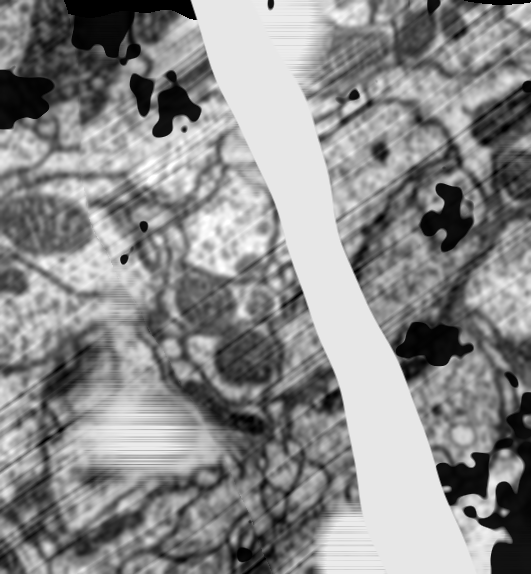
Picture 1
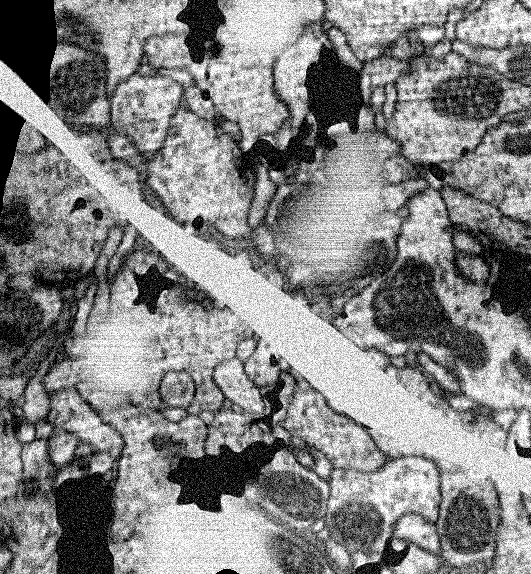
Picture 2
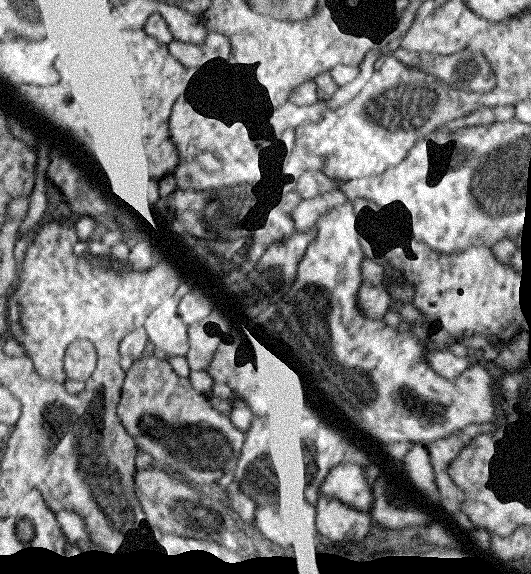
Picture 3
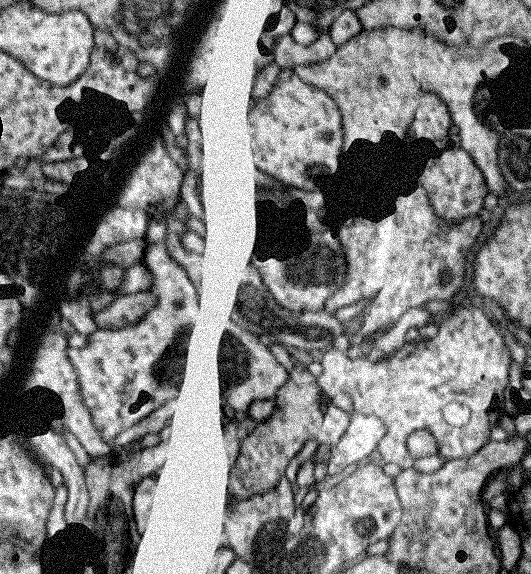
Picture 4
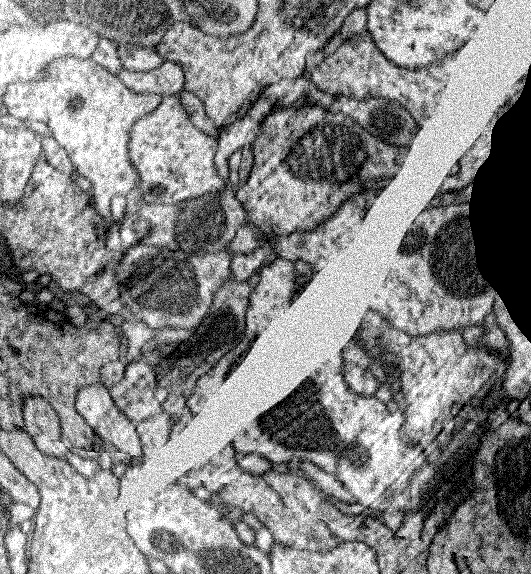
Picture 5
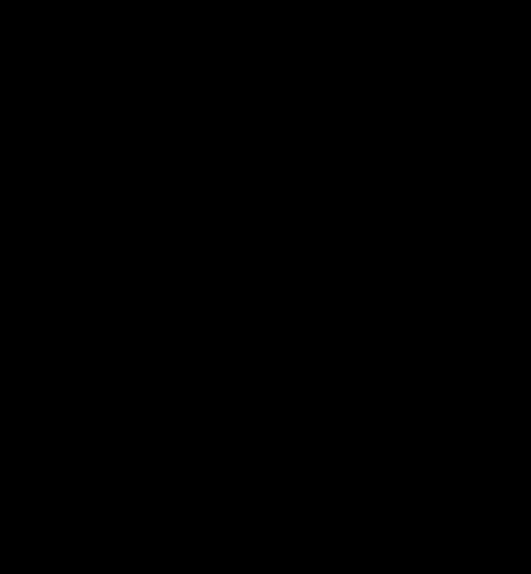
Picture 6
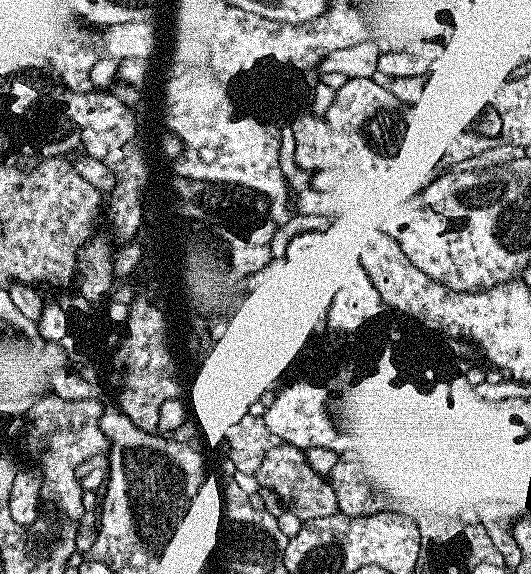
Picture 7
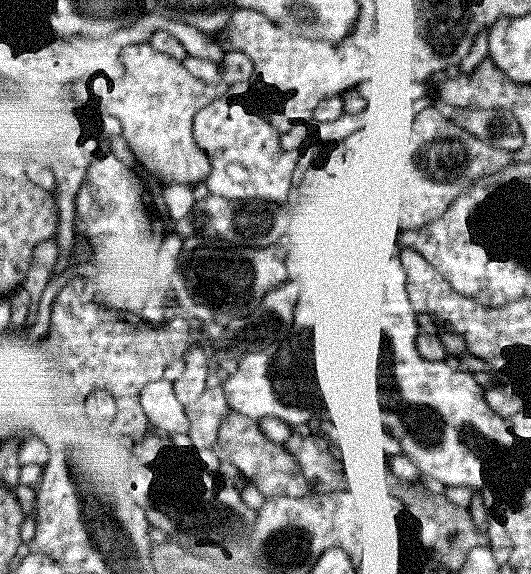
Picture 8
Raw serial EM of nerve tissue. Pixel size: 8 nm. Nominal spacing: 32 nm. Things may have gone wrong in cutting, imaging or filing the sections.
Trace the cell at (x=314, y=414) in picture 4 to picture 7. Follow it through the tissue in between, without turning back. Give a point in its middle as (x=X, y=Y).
(x=302, y=490)

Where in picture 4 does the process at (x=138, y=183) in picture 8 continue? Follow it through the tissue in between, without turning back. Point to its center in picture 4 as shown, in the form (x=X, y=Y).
(x=411, y=257)

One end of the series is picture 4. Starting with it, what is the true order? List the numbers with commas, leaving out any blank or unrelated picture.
4, 1, 5, 2, 3, 8, 7

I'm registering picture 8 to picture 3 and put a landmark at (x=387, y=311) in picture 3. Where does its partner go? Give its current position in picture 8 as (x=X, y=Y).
(x=443, y=355)

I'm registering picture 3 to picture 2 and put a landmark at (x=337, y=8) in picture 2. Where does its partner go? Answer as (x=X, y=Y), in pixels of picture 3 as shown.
(x=242, y=55)

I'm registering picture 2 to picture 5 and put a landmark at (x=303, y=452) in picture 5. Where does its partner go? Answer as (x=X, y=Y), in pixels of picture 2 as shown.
(x=417, y=344)

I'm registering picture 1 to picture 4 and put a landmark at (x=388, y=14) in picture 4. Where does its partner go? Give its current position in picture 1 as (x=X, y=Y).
(x=393, y=85)

